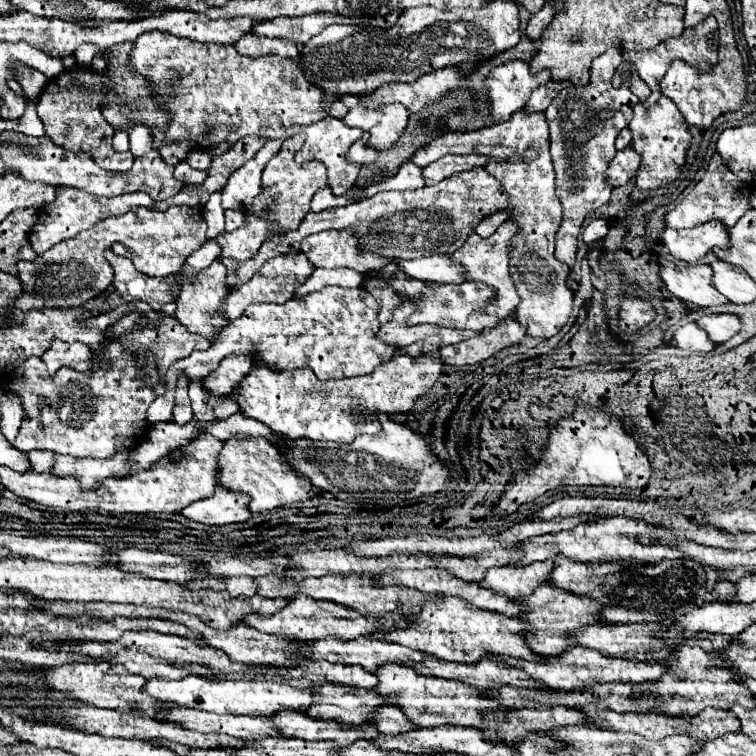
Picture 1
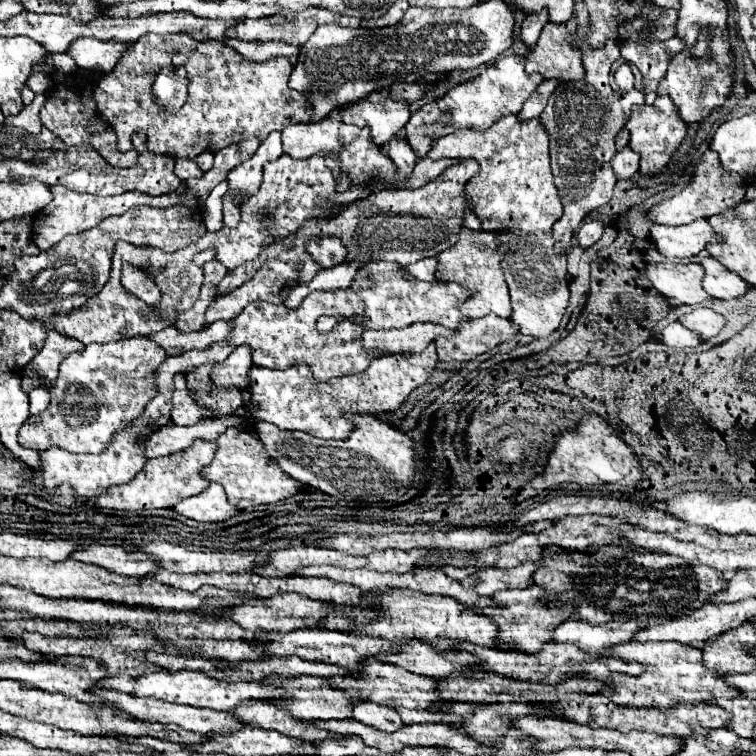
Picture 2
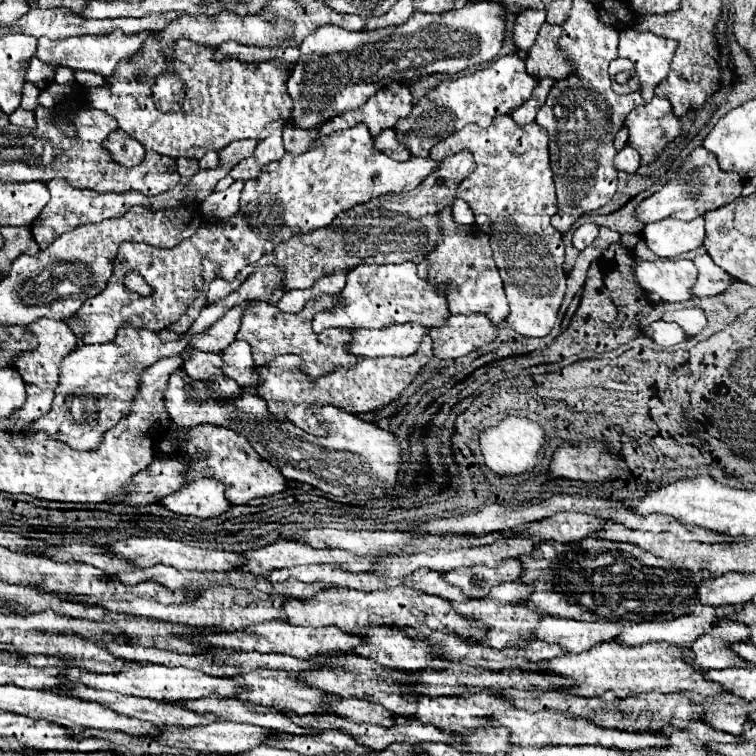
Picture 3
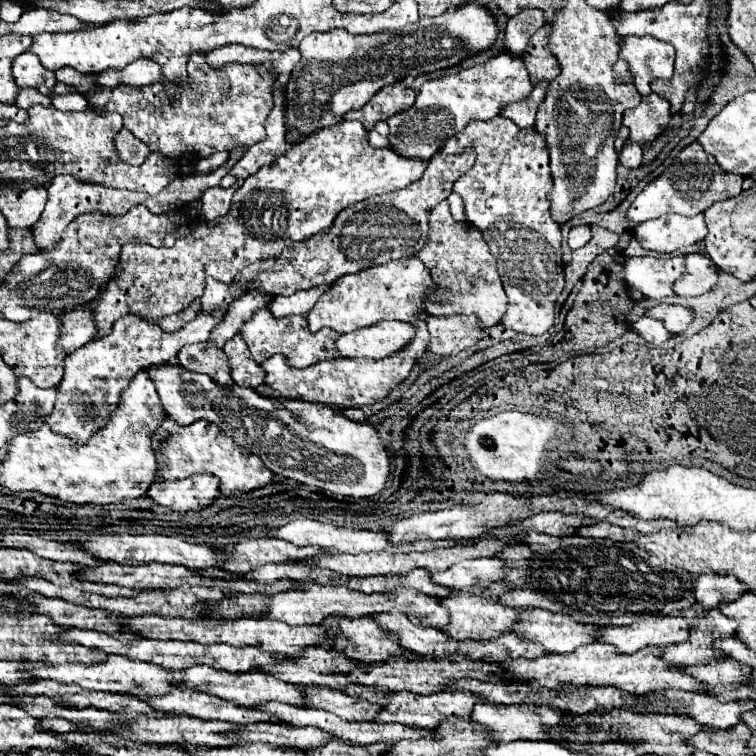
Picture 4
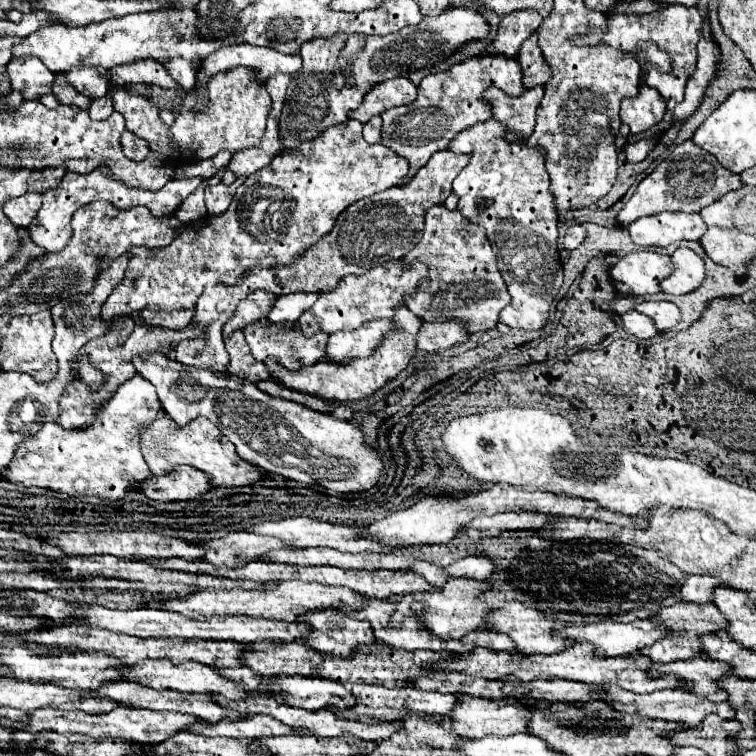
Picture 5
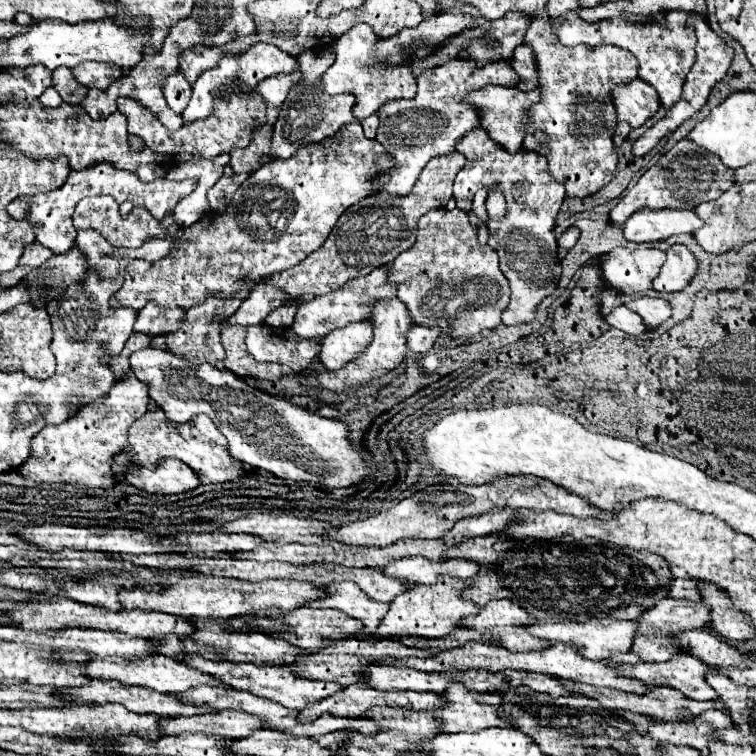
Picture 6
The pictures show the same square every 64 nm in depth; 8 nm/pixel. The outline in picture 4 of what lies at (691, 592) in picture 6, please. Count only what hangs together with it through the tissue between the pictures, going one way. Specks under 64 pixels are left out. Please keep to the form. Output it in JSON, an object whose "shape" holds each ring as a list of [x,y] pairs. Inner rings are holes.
{"shape":[[[702,574],[692,584],[692,594],[696,596],[696,604],[702,608],[716,608],[720,600],[736,600],[740,592],[746,592],[744,584],[740,584],[734,576],[716,576]]]}

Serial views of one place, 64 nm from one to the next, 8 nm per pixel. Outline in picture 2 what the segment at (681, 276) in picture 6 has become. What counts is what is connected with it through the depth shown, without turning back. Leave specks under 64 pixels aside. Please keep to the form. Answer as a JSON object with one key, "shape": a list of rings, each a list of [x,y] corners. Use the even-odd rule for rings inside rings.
{"shape":[[[712,256],[700,260],[700,266],[706,272],[702,280],[704,292],[712,298],[736,298],[744,294],[746,288],[750,288],[750,284],[740,280],[740,276],[736,276],[734,272],[728,272],[718,260],[712,260]]]}

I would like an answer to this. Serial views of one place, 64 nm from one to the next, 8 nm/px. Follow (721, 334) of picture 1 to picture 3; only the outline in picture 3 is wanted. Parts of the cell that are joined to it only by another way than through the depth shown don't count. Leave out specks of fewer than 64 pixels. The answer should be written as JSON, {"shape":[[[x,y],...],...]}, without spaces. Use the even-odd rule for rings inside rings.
{"shape":[[[682,308],[682,310],[666,310],[662,314],[662,320],[666,322],[674,322],[678,324],[688,336],[696,334],[698,330],[702,330],[702,326],[706,324],[704,312],[700,308]]]}

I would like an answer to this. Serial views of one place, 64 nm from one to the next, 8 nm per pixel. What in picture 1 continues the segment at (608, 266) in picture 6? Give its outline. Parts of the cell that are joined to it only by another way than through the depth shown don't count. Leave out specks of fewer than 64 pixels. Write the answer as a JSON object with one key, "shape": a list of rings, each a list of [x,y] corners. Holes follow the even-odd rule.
{"shape":[[[704,264],[660,266],[662,286],[680,298],[688,308],[704,308],[728,302],[724,296],[720,296],[720,292],[716,292],[716,288],[712,288],[710,276],[712,270]]]}

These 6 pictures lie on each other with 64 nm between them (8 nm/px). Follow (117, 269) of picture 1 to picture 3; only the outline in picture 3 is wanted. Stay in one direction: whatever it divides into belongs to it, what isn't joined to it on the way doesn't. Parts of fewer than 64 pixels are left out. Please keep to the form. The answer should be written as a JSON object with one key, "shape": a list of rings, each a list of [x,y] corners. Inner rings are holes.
{"shape":[[[128,272],[128,276],[126,276],[124,284],[126,284],[128,288],[132,288],[134,292],[140,292],[142,296],[152,294],[152,288],[148,288],[148,284],[146,284],[146,282],[142,280],[142,276],[140,276],[140,274],[136,274],[136,272]]]}

